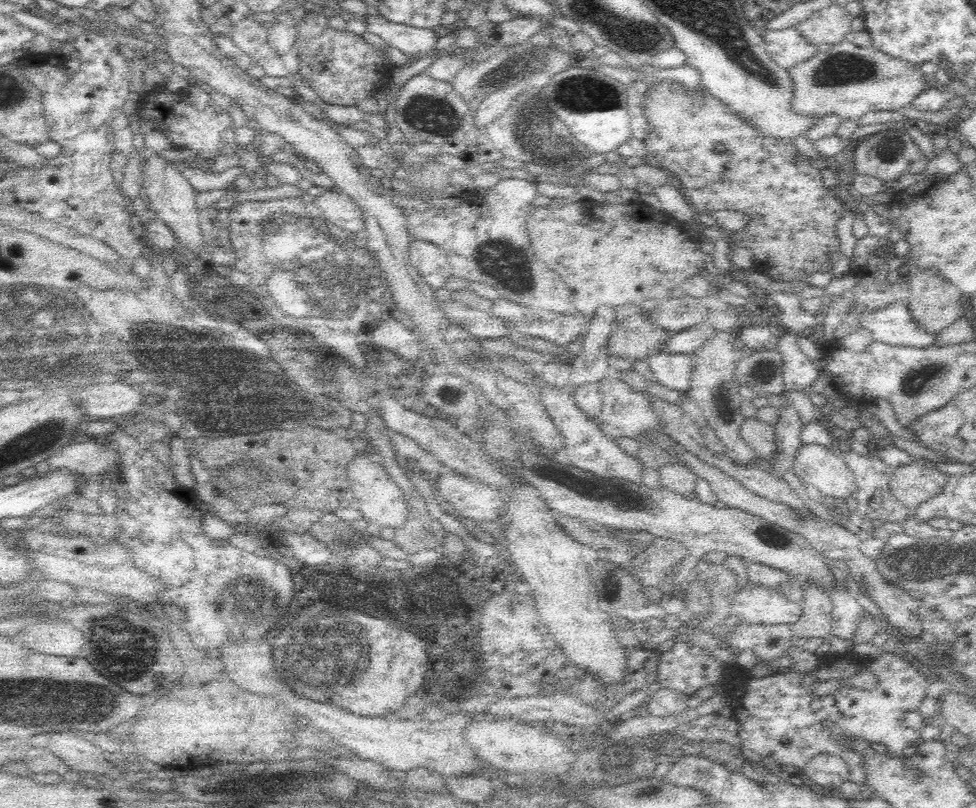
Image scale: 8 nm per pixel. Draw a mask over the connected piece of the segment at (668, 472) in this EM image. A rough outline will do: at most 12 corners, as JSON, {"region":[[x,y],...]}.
{"region":[[680,463],[659,470],[661,485],[700,501],[696,487],[702,479]]}

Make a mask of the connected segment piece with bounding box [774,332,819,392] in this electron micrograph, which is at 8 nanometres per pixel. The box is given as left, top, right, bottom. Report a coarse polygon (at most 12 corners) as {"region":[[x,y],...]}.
{"region":[[790,332],[774,341],[787,392],[806,389],[819,374]]}

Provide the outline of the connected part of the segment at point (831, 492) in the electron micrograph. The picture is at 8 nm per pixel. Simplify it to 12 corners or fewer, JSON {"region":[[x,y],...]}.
{"region":[[802,445],[792,472],[825,498],[854,494],[833,448]]}

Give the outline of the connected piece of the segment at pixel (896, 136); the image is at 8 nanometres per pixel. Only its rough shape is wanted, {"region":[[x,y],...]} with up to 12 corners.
{"region":[[893,128],[862,139],[856,174],[886,182],[923,157],[907,131]]}

